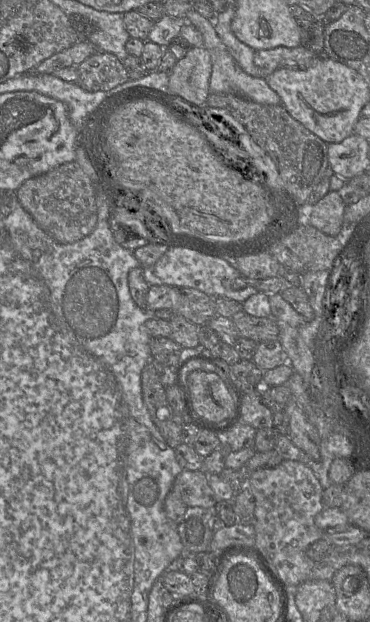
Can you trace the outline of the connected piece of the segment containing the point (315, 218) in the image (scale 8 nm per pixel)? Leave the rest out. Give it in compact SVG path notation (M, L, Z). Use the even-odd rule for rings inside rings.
M329 191L315 205L307 208L303 217L319 231L338 236L343 225L345 207L346 204L338 191Z

